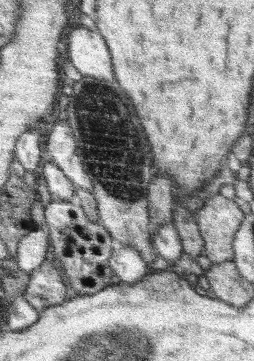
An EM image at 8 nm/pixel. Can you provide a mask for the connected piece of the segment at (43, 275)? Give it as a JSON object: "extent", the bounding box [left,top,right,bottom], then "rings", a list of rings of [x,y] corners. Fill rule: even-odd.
{"extent":[23,261,67,311],"rings":[[[45,261],[29,274],[29,284],[23,298],[41,311],[67,302],[67,288],[53,262]]]}

